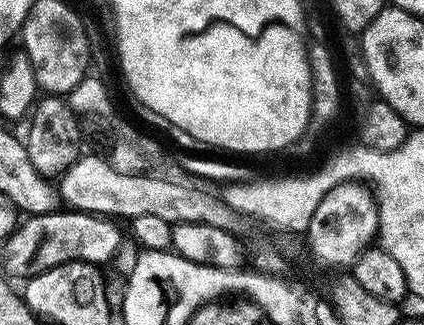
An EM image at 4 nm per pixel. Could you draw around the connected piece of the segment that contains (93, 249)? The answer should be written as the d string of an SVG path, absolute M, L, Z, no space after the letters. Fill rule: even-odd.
M40 211L36 217L31 217L18 226L21 231L33 233L43 245L43 259L37 259L37 267L41 267L41 273L51 268L47 263L55 261L58 265L64 265L67 261L84 260L92 263L104 263L119 249L119 229L114 220L104 219L93 213L59 213L60 211ZM49 251L49 259L47 259Z

